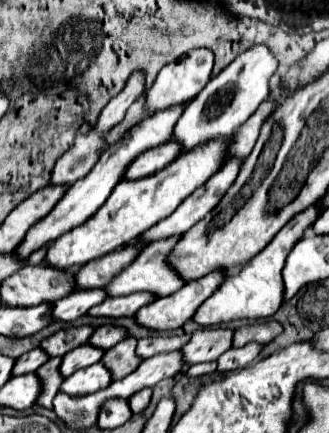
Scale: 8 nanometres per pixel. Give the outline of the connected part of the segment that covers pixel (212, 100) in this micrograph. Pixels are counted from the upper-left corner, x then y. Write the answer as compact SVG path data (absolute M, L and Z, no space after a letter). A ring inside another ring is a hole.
M254 46L250 52L242 52L242 56L238 56L238 60L226 66L218 76L214 76L206 88L190 104L186 104L182 116L174 124L172 140L180 144L180 154L190 152L204 142L232 136L234 128L244 124L250 114L254 114L254 108L258 108L258 104L268 96L268 80L276 68L278 64L274 64L270 50Z

